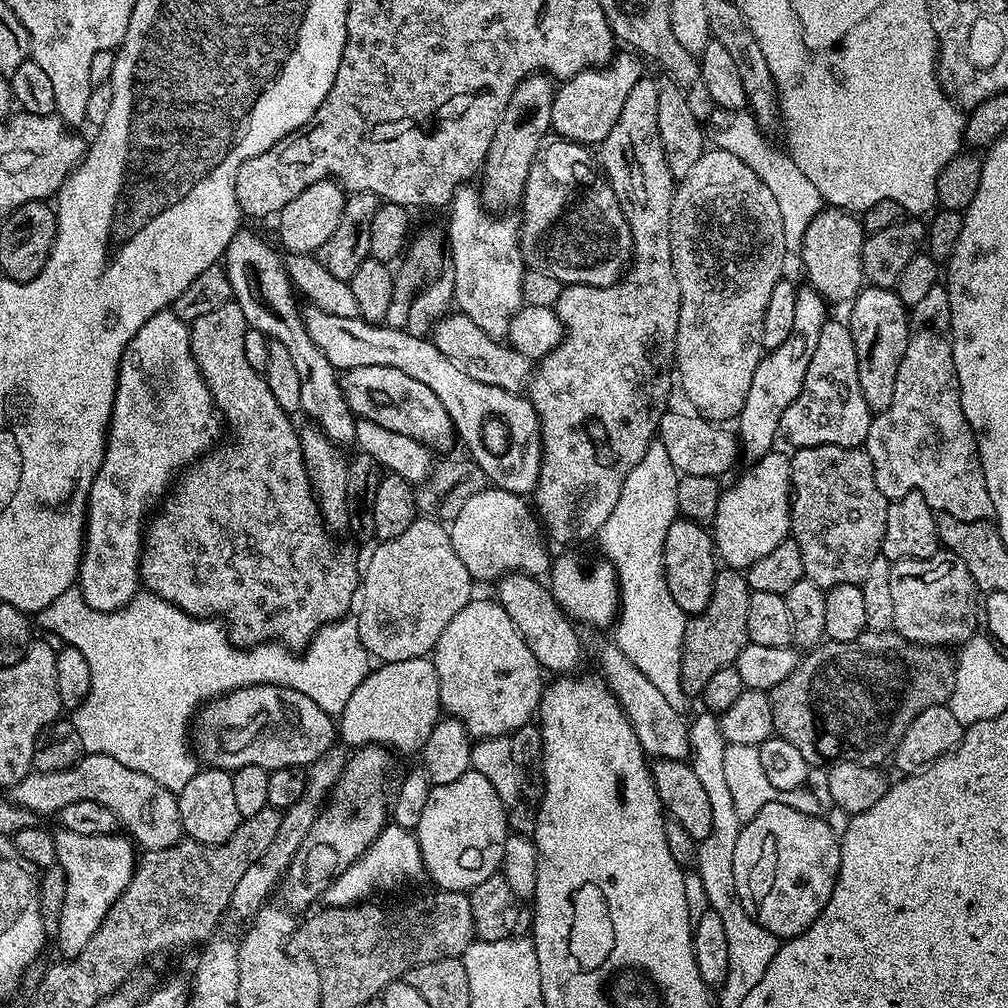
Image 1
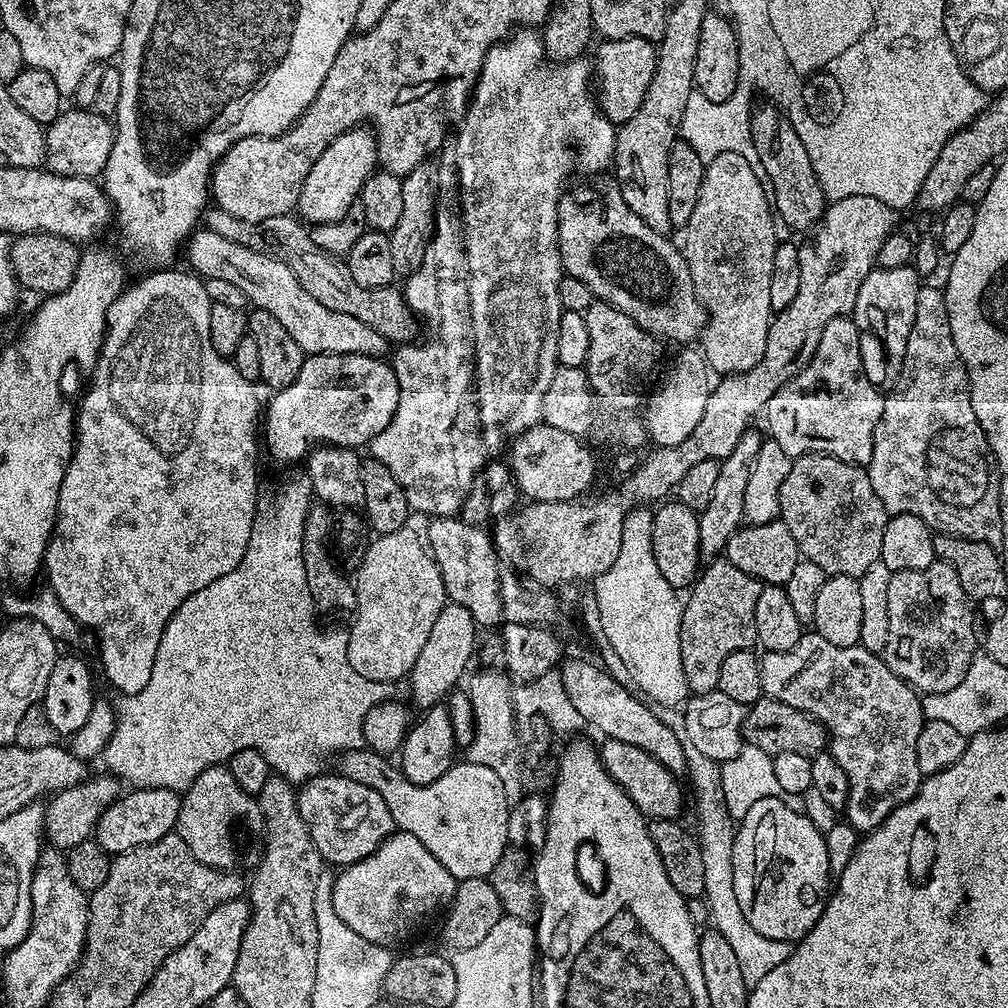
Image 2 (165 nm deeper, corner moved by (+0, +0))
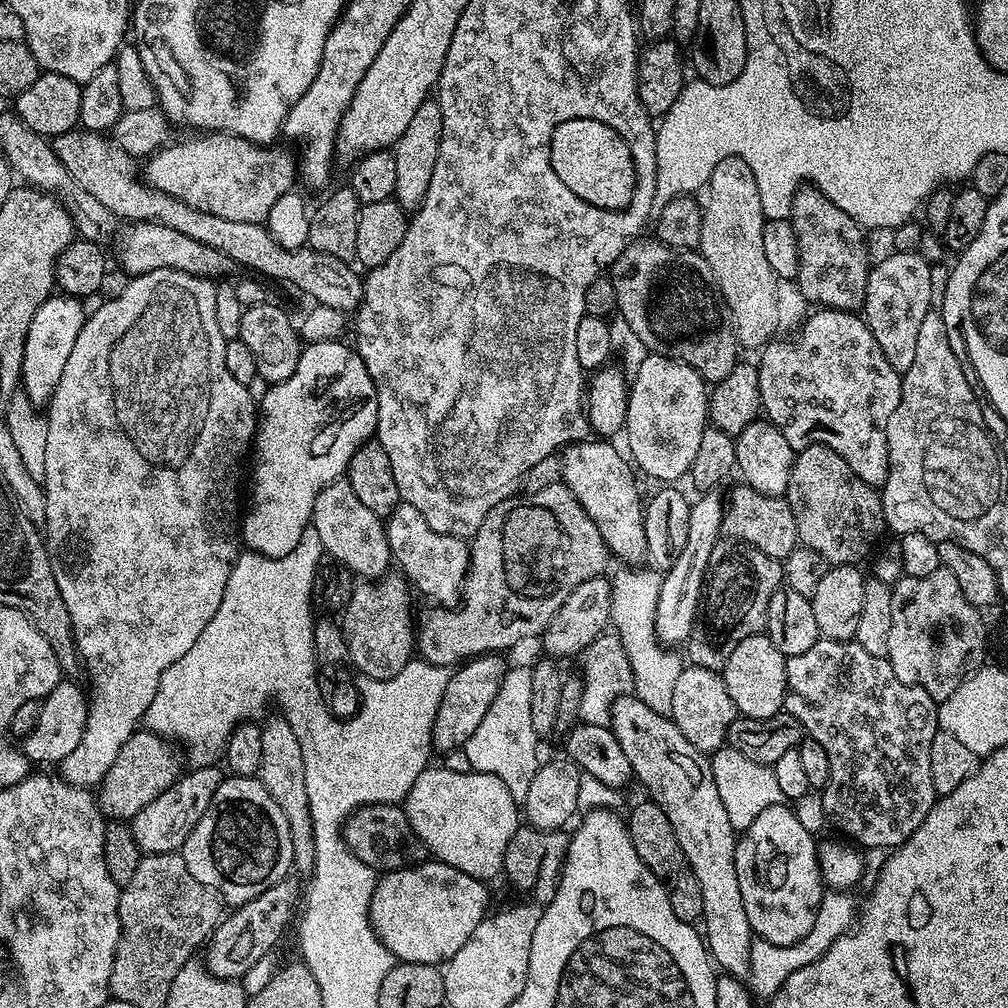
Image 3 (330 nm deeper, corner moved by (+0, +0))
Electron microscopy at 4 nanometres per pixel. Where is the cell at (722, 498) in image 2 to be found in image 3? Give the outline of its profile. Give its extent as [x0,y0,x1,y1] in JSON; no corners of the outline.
[656,491,726,646]

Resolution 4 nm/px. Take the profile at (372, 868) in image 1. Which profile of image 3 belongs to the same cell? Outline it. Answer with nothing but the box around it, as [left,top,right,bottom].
[368,858,489,966]

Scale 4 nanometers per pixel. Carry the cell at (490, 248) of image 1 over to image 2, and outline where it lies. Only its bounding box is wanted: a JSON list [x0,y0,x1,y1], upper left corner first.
[370,26,617,517]

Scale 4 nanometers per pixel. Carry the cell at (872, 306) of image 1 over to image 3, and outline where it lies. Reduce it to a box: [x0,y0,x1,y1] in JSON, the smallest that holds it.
[862,251,933,374]

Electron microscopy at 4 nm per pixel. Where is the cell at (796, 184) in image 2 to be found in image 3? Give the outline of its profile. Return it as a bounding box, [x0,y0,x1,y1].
[790,186,868,312]

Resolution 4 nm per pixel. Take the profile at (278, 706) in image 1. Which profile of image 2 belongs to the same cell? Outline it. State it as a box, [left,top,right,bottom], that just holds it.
[339,746,510,882]

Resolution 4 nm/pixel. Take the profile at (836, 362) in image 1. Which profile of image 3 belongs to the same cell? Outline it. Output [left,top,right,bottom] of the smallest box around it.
[758,308,901,489]

